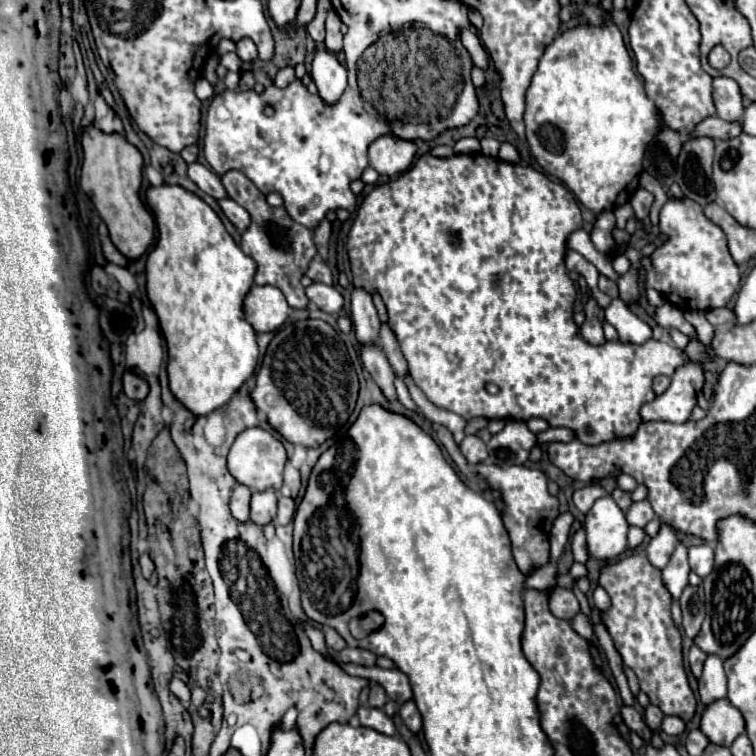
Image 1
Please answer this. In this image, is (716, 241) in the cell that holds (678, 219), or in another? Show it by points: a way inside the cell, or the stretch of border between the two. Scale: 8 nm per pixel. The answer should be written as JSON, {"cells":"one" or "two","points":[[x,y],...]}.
{"cells":"one","points":[[714,243]]}

